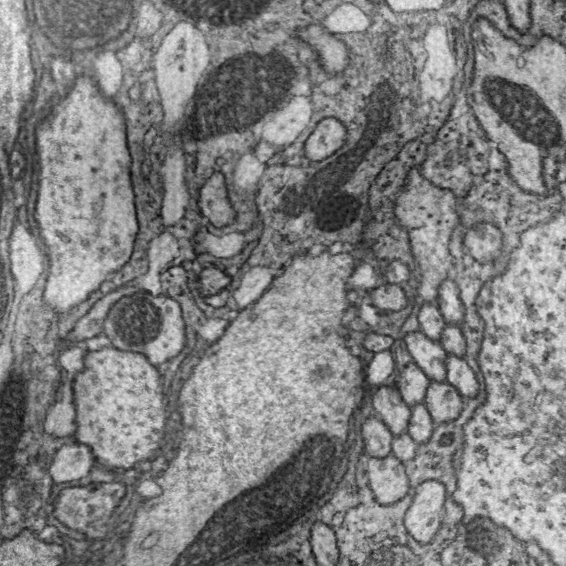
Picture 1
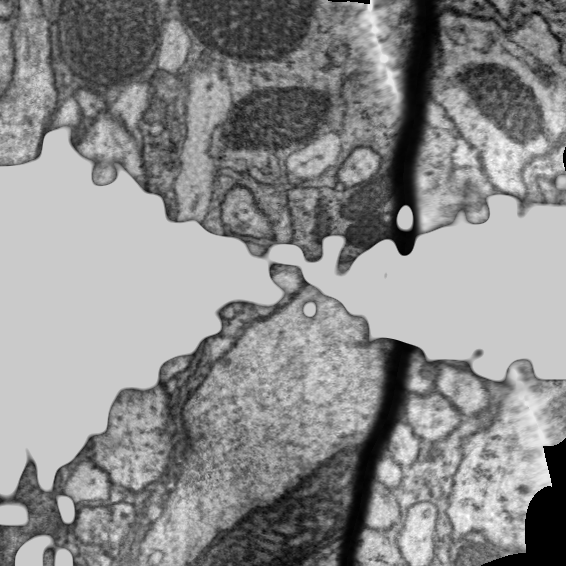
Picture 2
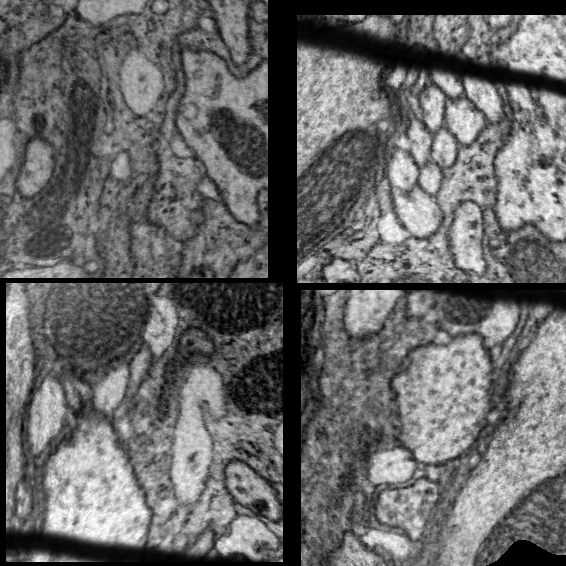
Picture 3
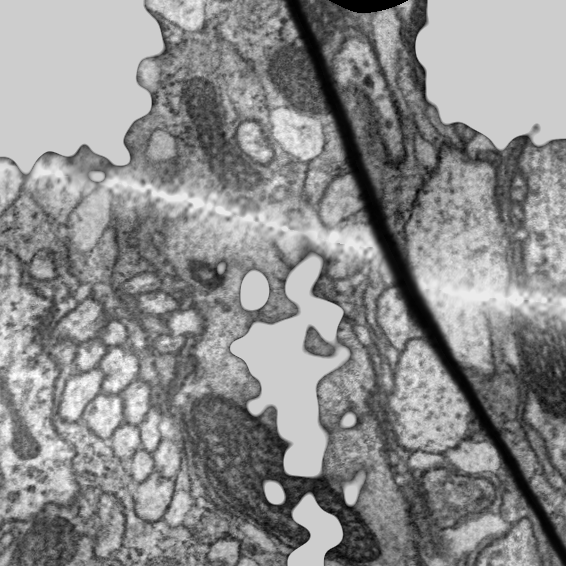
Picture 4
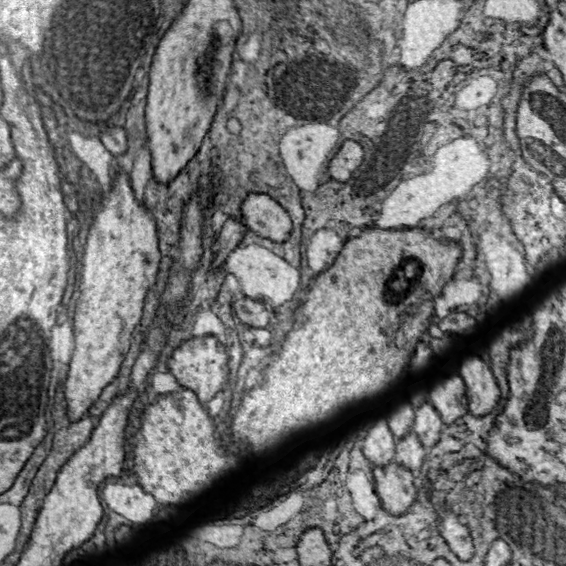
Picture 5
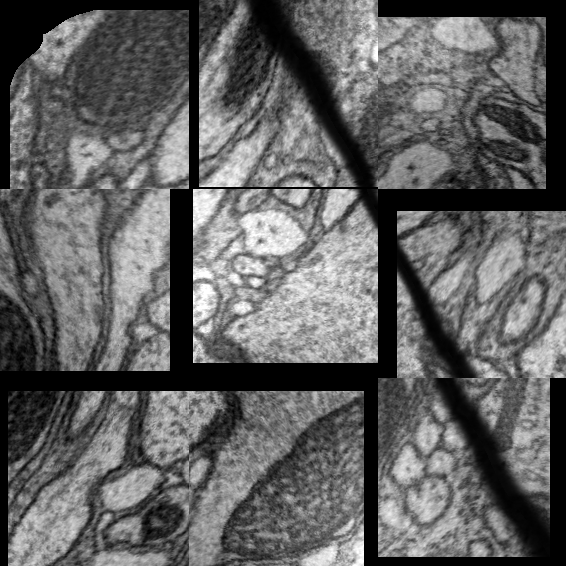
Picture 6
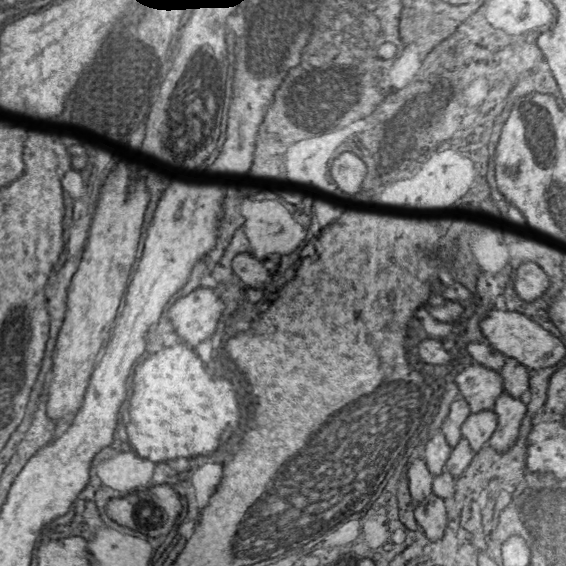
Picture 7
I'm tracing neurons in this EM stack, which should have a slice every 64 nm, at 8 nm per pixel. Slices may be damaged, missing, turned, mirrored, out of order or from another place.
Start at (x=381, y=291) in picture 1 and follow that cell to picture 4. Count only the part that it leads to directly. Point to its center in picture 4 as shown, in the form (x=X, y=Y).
(x=156, y=303)

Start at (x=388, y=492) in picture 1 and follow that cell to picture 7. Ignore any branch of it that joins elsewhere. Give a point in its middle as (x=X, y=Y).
(x=433, y=517)

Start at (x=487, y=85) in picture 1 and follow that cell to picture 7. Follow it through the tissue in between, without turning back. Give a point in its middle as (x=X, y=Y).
(x=563, y=174)

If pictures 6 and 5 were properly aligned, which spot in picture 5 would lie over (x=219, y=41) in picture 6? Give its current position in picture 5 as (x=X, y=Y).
(x=162, y=56)

